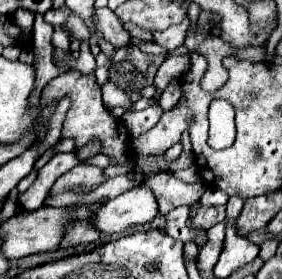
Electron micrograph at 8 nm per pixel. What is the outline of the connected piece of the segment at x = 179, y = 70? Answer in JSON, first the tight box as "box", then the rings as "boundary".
{"box":[154,54,190,94],"boundary":[[[186,54],[166,58],[162,62],[162,66],[158,68],[158,74],[156,74],[156,80],[154,80],[154,86],[158,88],[158,94],[166,88],[170,78],[182,78],[188,68],[190,68],[190,58]]]}

